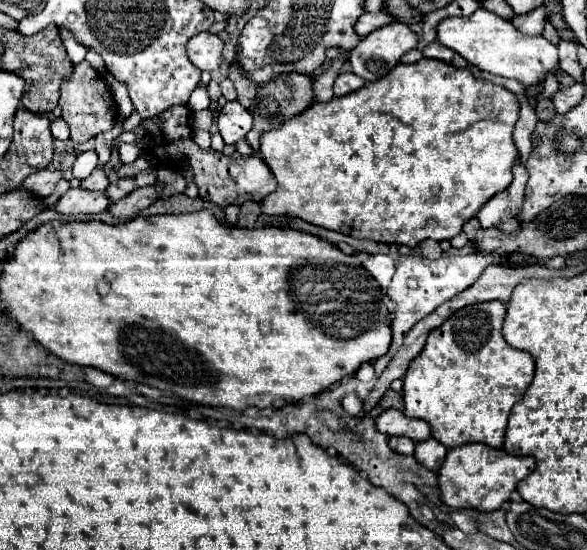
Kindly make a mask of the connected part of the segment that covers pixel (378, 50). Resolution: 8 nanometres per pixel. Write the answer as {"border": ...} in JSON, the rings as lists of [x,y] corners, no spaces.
{"border":[[[392,21],[362,37],[356,49],[350,51],[348,61],[352,71],[364,81],[378,81],[392,71],[400,63],[400,57],[414,49],[416,43],[418,37],[408,25]]]}

